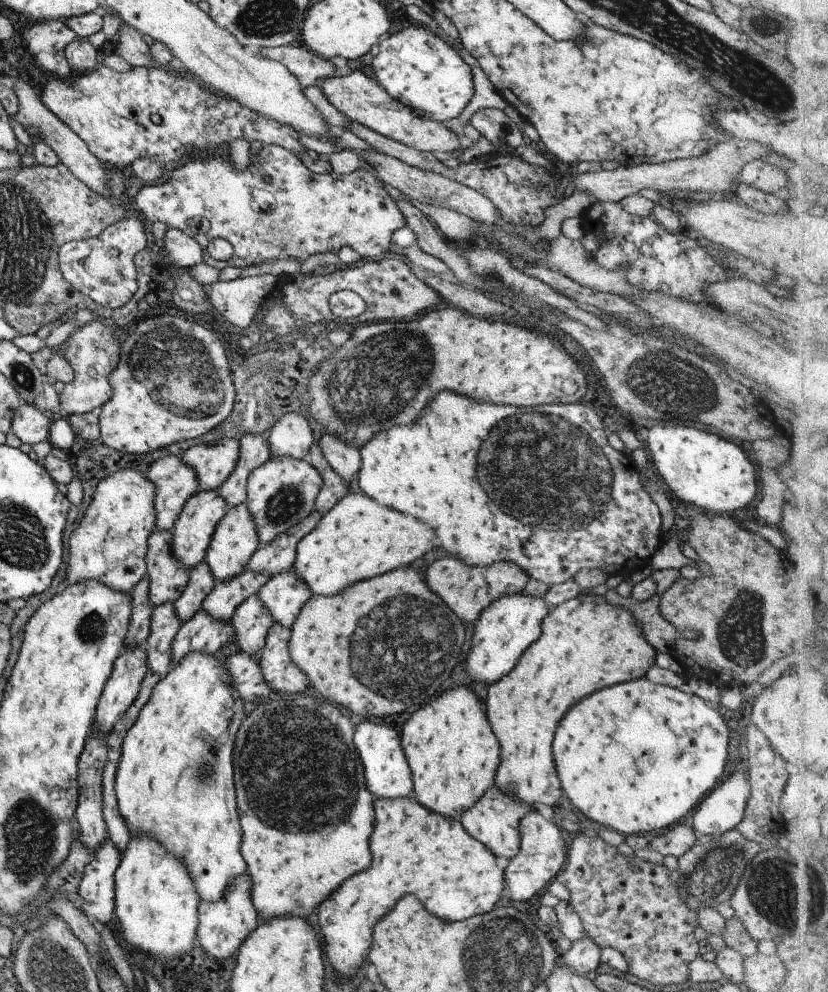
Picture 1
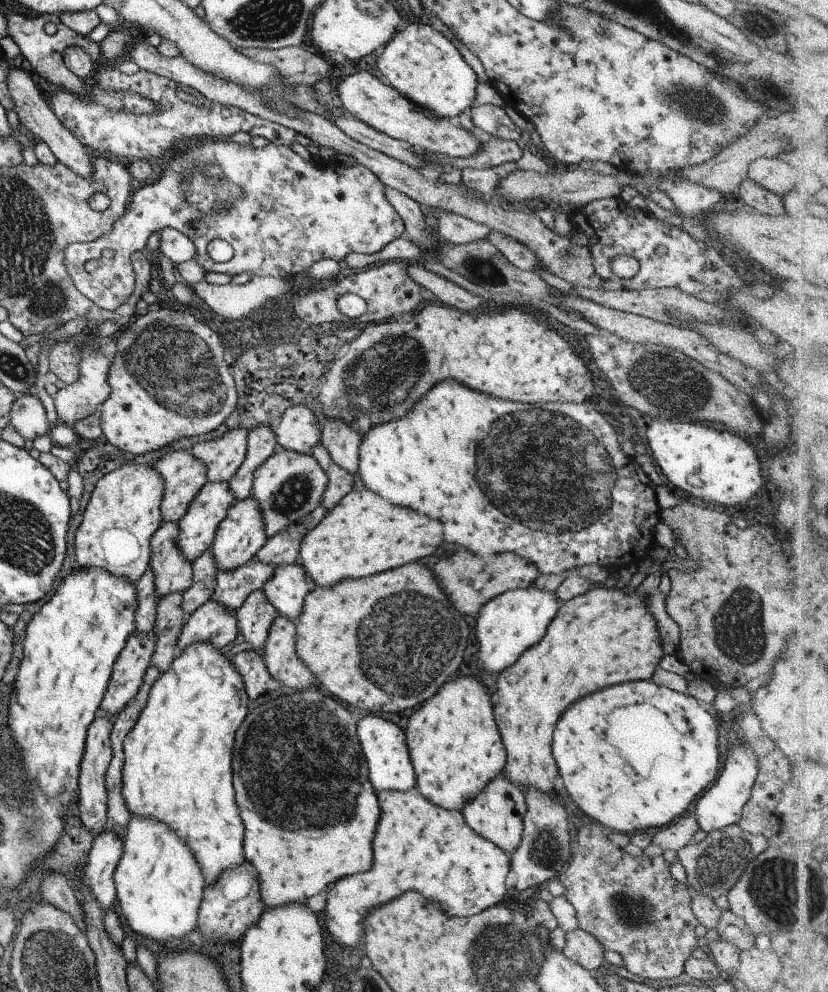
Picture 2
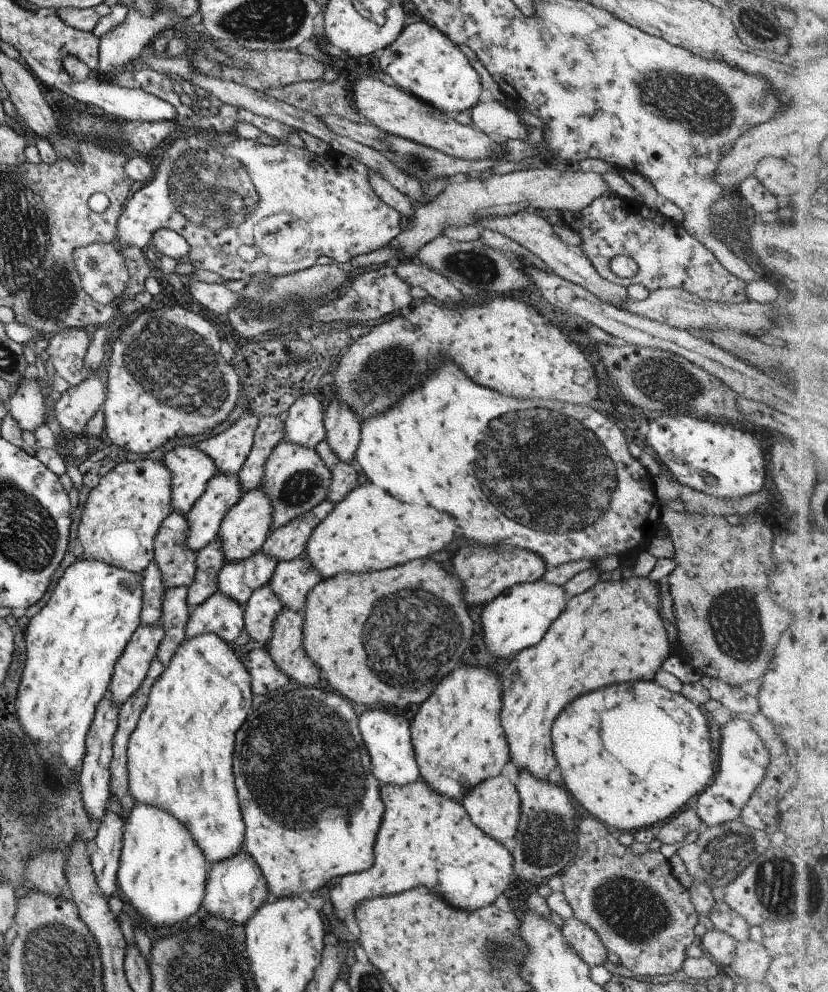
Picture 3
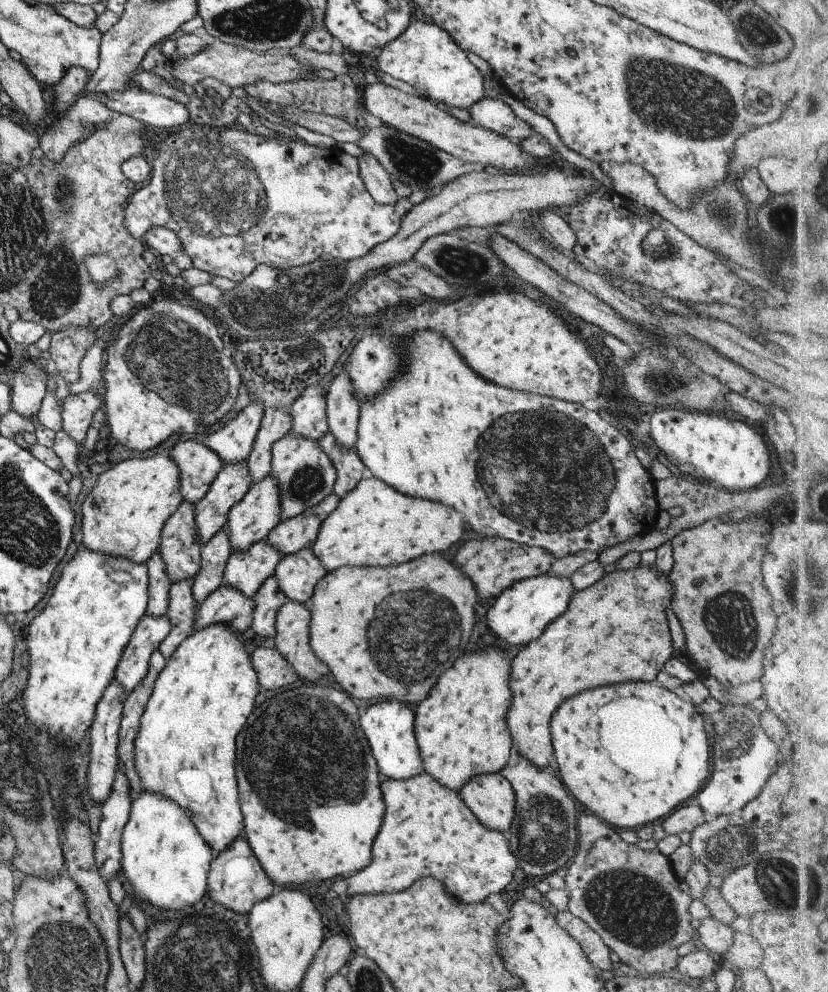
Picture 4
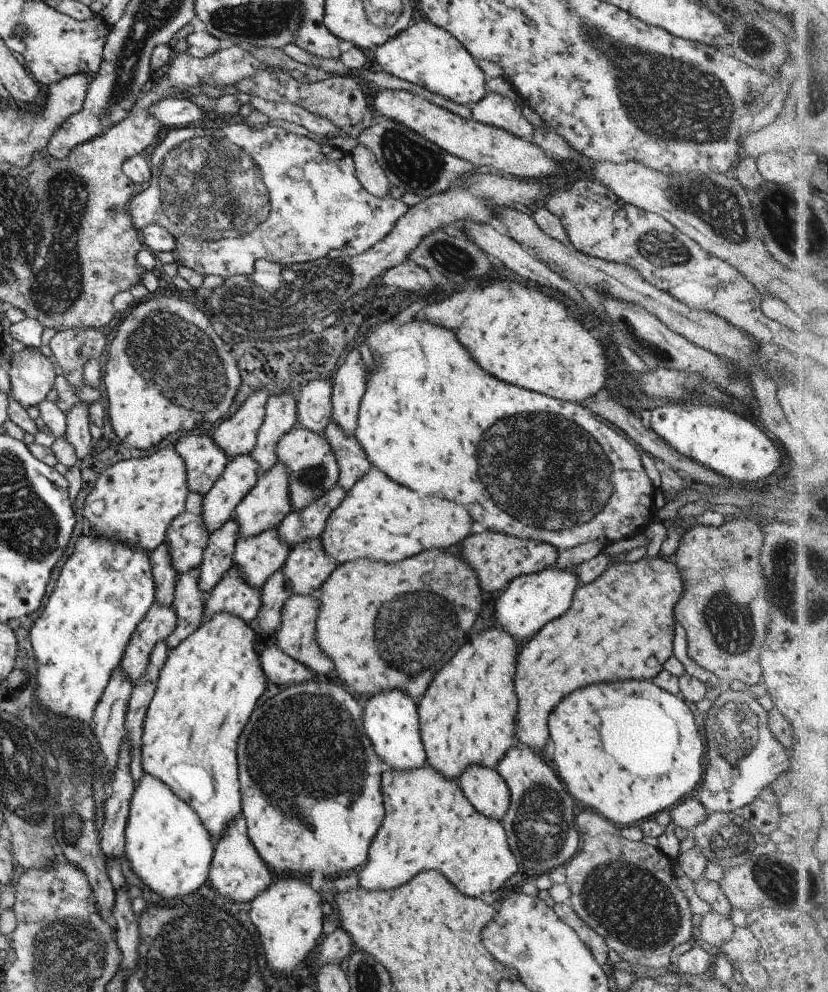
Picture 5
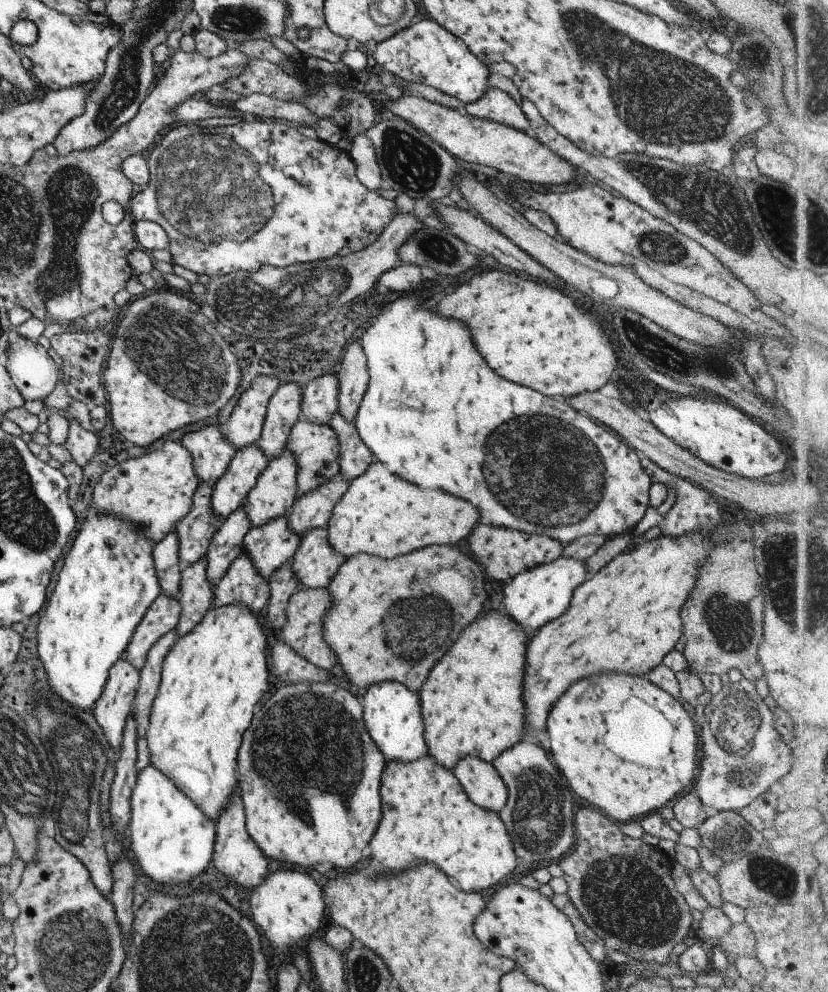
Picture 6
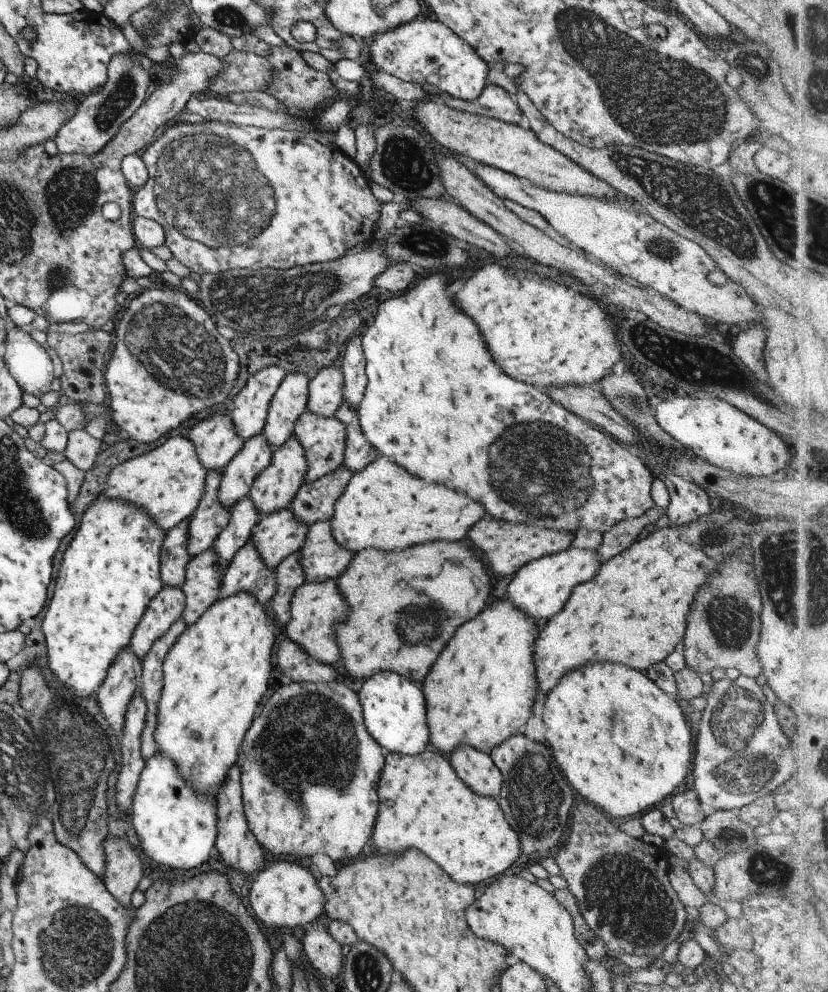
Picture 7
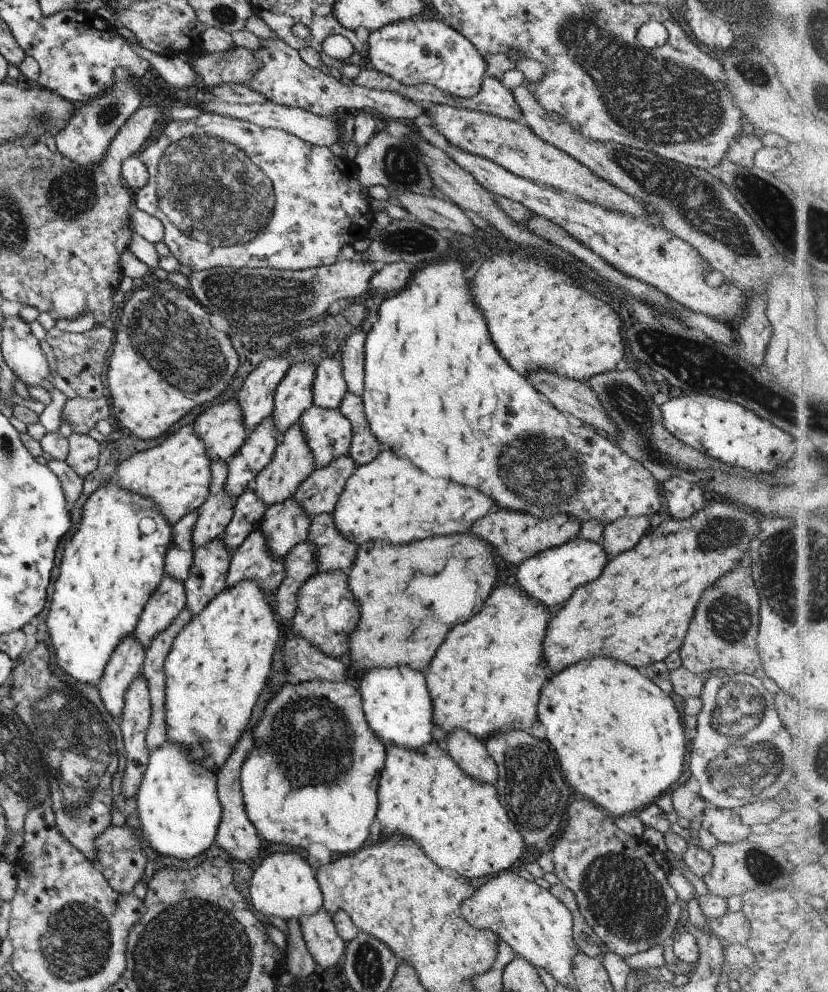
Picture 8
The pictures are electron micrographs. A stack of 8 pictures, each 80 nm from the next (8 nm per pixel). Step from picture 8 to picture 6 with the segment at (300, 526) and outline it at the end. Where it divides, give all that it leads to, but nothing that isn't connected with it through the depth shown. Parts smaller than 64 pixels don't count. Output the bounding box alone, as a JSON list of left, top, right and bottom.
[243,516,302,579]

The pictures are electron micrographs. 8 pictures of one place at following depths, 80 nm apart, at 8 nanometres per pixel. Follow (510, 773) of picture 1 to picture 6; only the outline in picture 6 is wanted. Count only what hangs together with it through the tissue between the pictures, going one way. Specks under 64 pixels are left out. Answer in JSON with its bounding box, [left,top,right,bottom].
[523,523,725,730]

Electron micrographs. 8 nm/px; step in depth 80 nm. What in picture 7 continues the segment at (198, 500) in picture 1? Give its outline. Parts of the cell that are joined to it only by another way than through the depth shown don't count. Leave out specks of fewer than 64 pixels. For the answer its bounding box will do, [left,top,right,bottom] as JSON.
[217,433,272,510]

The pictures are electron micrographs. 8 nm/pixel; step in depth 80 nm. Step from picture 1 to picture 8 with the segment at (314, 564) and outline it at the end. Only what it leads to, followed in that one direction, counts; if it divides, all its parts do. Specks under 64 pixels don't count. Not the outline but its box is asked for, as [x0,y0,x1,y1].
[332,449,494,546]

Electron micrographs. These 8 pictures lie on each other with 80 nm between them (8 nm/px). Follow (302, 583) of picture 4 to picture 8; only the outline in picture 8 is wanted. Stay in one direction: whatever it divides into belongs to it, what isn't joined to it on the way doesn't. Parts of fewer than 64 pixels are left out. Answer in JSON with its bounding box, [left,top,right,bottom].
[306,513,357,573]

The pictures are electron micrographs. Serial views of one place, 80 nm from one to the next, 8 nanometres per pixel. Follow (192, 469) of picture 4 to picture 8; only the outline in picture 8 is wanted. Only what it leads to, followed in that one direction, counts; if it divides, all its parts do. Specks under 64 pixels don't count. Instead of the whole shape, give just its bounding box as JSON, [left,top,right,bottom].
[192,398,249,462]

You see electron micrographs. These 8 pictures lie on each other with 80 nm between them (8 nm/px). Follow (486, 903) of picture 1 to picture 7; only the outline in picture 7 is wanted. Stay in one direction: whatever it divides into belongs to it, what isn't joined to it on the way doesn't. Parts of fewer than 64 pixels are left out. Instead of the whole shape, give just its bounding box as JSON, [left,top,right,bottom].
[373,748,522,885]

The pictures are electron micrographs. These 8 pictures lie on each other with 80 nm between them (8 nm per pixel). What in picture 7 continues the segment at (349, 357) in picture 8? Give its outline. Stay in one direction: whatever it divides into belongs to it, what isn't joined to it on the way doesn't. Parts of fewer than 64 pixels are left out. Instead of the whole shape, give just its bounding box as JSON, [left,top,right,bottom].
[340,336,366,409]

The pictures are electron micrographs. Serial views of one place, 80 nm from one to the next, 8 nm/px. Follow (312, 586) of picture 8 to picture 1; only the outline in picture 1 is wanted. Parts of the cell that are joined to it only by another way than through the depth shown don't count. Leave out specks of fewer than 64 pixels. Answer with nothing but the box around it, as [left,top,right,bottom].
[256,622,308,694]

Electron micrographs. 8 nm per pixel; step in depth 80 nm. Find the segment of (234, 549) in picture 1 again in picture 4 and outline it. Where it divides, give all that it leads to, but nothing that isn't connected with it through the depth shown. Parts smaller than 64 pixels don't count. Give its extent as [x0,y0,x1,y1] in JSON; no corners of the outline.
[223,475,280,551]

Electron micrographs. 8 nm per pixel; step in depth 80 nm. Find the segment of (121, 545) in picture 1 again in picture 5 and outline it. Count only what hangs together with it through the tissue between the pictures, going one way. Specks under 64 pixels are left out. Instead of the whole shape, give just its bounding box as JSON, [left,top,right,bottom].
[82,444,188,554]

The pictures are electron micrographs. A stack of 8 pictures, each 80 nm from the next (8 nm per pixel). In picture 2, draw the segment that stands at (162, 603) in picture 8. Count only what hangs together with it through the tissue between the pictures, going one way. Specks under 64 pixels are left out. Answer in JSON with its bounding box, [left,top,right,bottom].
[99,633,156,720]

